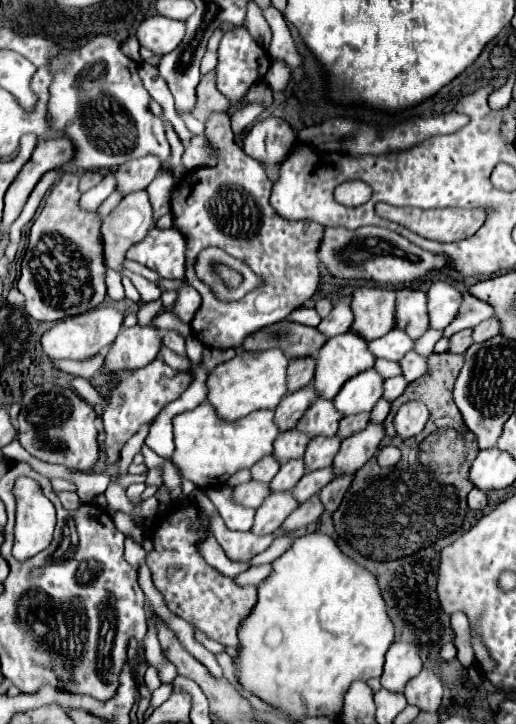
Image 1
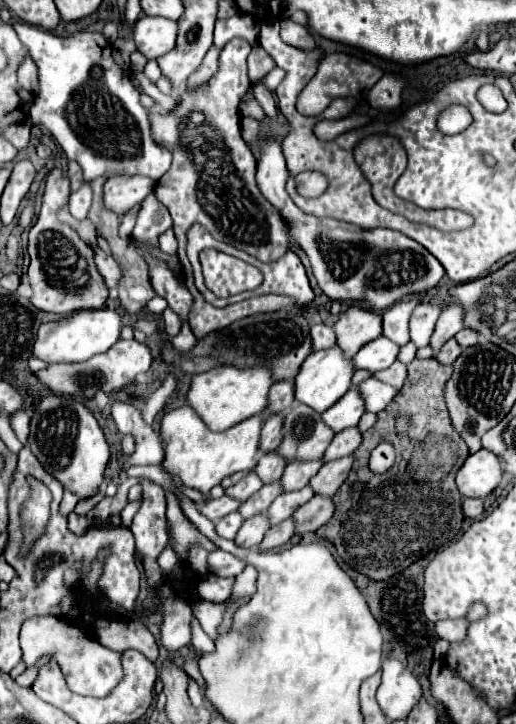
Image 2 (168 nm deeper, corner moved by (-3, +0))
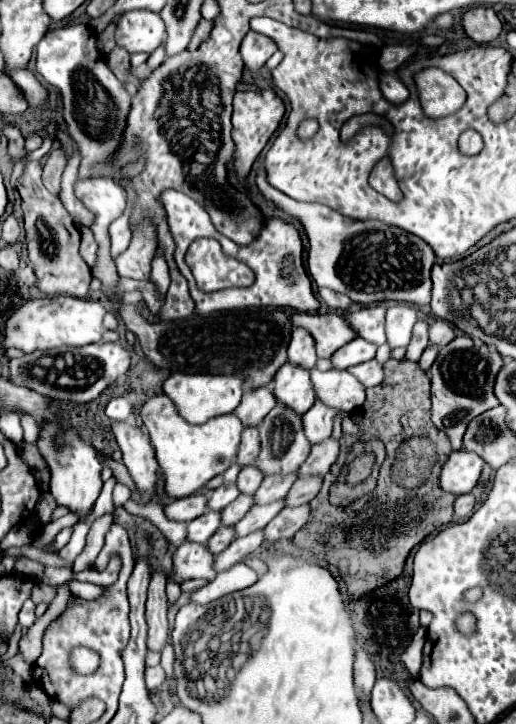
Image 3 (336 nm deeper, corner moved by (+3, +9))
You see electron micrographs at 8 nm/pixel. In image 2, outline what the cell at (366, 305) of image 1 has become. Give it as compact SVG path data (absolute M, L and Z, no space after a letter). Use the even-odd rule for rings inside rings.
M351 306L339 316L339 320L333 324L333 330L337 336L337 346L341 348L345 358L353 358L353 354L361 346L381 336L379 318L381 316L377 312L363 310L357 306Z

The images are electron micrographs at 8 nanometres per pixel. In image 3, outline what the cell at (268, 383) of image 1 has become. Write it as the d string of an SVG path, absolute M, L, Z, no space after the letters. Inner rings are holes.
M175 373L163 383L165 395L175 403L179 415L193 425L207 423L217 415L225 415L237 409L243 397L243 379L233 375L211 375L211 373Z

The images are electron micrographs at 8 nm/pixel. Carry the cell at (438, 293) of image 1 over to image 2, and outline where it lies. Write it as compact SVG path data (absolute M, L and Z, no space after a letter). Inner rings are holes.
M421 302L411 312L409 334L411 334L411 342L417 348L423 348L429 344L429 338L435 330L435 322L437 322L439 314L441 314L441 306L435 306L431 302Z

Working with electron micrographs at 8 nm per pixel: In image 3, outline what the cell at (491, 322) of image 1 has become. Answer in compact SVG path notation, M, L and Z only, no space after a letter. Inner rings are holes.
M435 319L431 323L431 327L429 327L429 339L431 339L431 343L447 345L449 341L453 341L453 337L457 337L457 333L455 333L455 327L449 325L449 321Z

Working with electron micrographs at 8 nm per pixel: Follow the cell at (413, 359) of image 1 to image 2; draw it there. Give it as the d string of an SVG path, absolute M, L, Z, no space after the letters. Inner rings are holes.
M393 362L393 366L389 366L387 370L383 372L375 372L371 378L379 380L379 382L385 382L389 386L393 386L395 390L399 390L407 378L407 366L403 362Z

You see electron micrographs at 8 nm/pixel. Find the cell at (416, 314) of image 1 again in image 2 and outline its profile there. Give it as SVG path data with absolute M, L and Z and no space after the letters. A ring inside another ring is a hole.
M409 298L409 300L393 304L391 308L387 308L381 314L383 336L385 338L393 340L399 346L403 346L403 344L409 342L409 338L407 338L407 318L411 316L411 310L415 308L415 304L417 304L417 300Z

